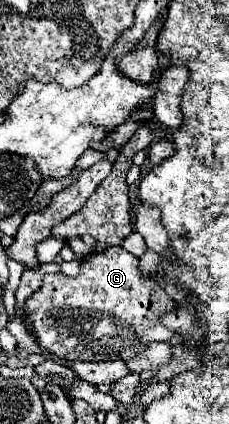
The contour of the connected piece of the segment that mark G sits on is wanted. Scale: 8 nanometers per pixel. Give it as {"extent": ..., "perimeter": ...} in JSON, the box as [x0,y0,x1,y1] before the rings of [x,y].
{"extent":[26,247,174,361],"perimeter":[[[110,247],[104,253],[92,253],[82,261],[80,273],[76,277],[66,275],[44,275],[42,287],[26,301],[26,315],[34,321],[36,341],[42,349],[74,361],[112,361],[130,359],[152,341],[172,339],[172,331],[158,321],[158,313],[174,307],[174,301],[166,291],[154,281],[144,279],[138,271],[138,259],[124,247]]]}

